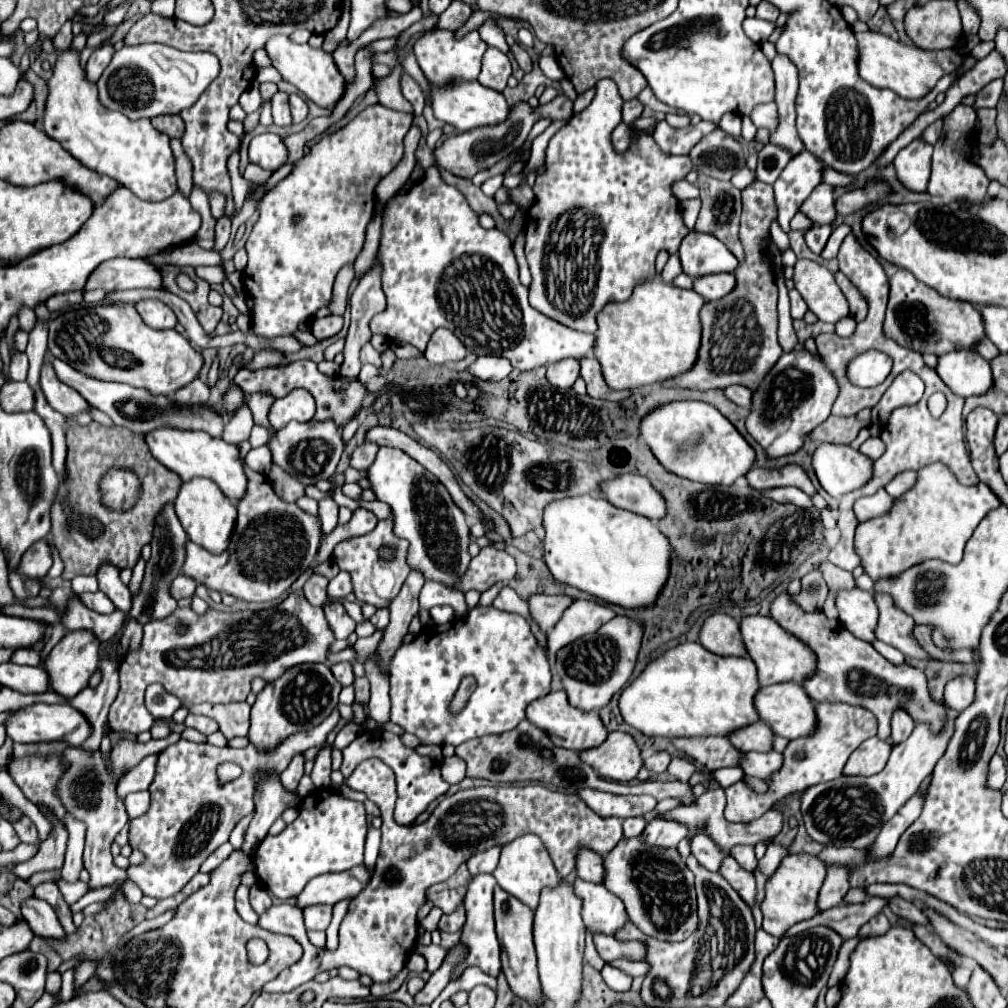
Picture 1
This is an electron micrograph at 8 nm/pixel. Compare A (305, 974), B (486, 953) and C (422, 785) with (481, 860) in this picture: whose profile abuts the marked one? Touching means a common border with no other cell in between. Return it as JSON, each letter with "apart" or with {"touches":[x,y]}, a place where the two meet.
{"A":{"touches":[481,851]},"B":{"touches":[481,873]},"C":"apart"}

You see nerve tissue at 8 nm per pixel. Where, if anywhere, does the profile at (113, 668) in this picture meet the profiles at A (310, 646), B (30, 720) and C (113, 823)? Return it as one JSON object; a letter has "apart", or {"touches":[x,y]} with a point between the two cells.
{"A":{"touches":[118,690]},"B":{"touches":[85,718]},"C":{"touches":[89,749]}}

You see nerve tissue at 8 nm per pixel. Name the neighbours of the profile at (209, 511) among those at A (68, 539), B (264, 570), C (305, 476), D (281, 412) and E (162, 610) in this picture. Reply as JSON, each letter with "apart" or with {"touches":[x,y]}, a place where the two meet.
{"A":{"touches":[178,492]},"B":{"touches":[226,544]},"C":"apart","D":"apart","E":{"touches":[179,521]}}

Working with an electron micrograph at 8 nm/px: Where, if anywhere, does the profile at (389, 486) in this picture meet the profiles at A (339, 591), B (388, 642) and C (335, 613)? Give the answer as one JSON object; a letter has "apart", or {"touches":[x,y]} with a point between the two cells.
{"A":"apart","B":{"touches":[420,572]},"C":"apart"}

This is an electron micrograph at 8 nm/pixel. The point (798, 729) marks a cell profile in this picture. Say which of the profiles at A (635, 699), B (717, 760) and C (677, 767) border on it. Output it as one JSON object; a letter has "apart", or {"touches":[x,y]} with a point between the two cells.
{"A":{"touches":[754,704]},"B":"apart","C":"apart"}

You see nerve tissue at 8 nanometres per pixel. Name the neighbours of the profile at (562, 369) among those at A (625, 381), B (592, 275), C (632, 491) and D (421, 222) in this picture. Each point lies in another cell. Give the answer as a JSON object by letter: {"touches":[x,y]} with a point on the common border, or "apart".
{"A":"apart","B":"apart","C":"apart","D":{"touches":[563,359]}}

